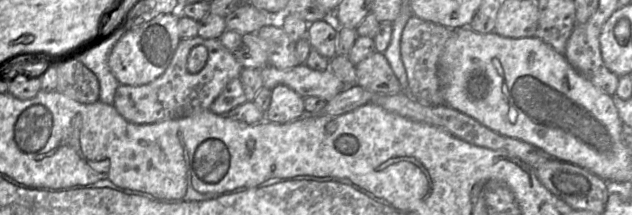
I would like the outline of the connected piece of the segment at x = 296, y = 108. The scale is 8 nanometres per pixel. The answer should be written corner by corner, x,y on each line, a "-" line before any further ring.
277,85
271,90
271,103
265,121
287,124
305,115
304,98
291,88

